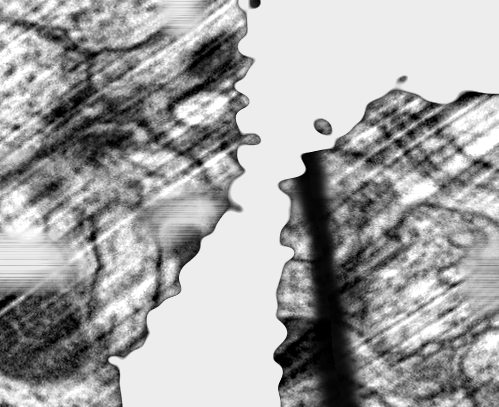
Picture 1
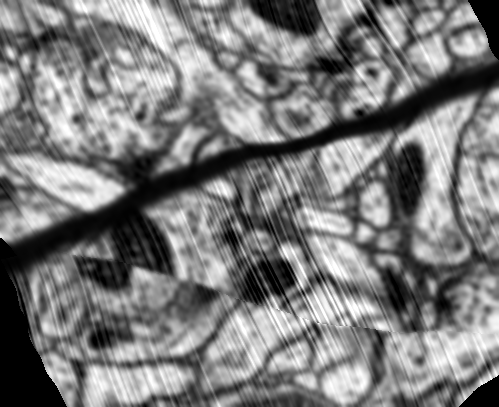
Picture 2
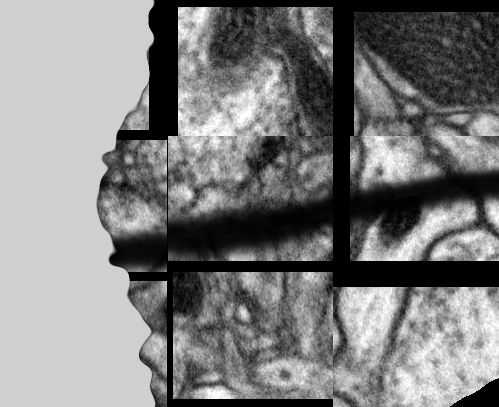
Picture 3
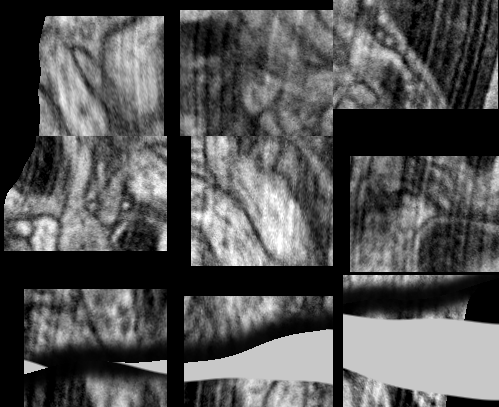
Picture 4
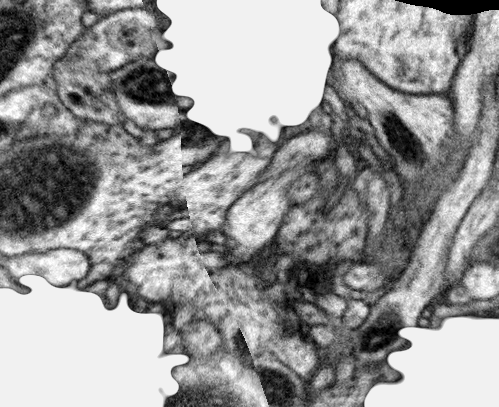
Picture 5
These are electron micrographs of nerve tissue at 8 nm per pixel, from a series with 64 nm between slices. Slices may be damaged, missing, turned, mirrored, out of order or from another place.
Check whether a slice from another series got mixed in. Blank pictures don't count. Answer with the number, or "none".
none

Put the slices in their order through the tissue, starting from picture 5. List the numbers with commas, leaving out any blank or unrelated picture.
5, 4, 3, 2, 1

